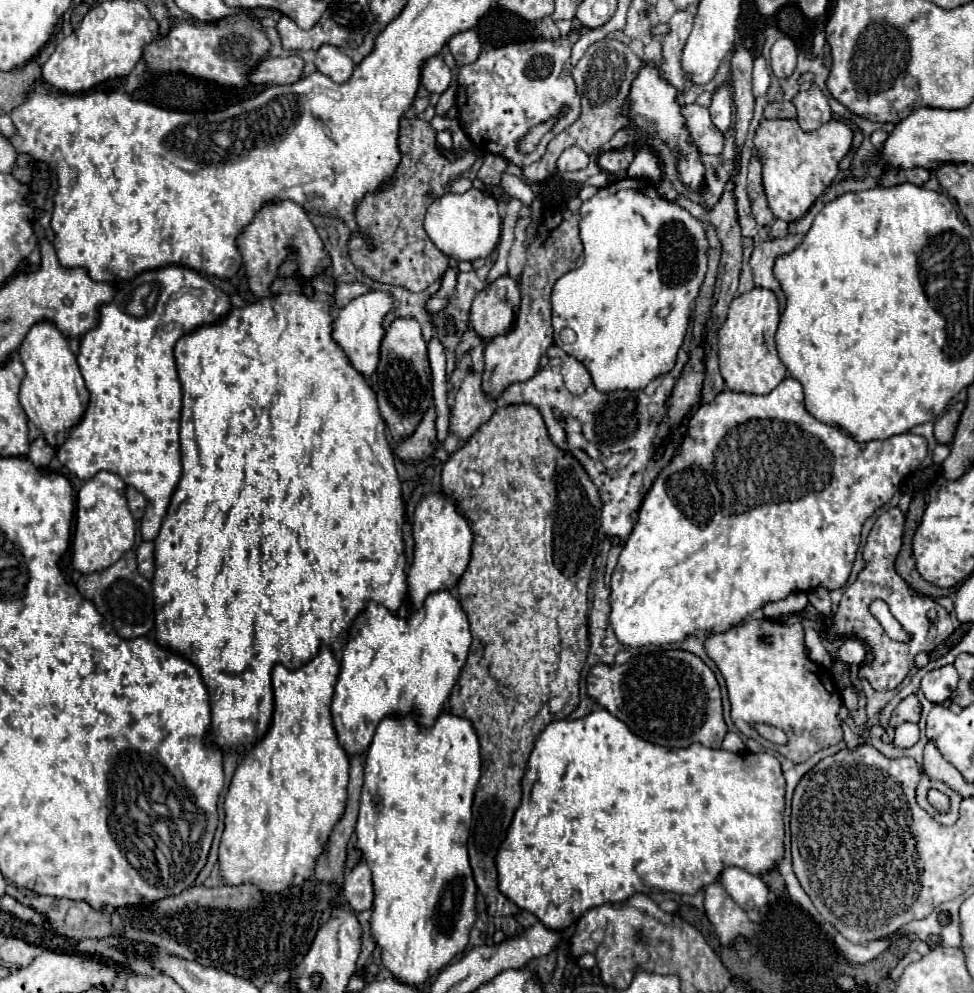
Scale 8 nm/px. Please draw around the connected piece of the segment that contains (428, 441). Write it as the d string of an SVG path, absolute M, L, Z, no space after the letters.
M430 407L424 413L416 431L400 441L400 445L396 447L396 455L404 461L416 463L420 459L428 459L434 453L434 445L436 445L436 409Z

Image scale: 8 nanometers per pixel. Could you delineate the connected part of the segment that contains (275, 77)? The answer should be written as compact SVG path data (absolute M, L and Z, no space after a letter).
M296 55L284 57L284 59L266 57L250 75L250 81L258 85L286 85L302 79L304 77L302 71L304 71L302 57L296 57Z

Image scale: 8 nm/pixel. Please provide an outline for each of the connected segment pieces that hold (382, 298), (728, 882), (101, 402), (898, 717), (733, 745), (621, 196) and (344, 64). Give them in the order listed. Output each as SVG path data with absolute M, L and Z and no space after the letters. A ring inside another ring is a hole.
M368 291L362 297L356 297L350 301L334 319L332 323L332 339L344 349L344 355L348 357L348 363L362 373L364 377L370 377L376 371L378 355L380 355L380 341L384 337L382 321L386 313L392 311L392 297L384 291Z
M728 867L720 875L720 885L728 891L728 895L744 909L744 911L762 911L768 903L768 887L766 883L752 875L746 873L744 869L738 867Z
M168 265L152 271L144 271L122 287L110 305L100 307L100 323L96 329L88 331L80 339L80 355L78 365L86 387L90 391L90 405L82 417L82 421L70 431L66 443L58 447L58 459L70 473L78 479L88 481L98 471L110 471L122 477L126 485L136 487L146 499L146 513L142 517L142 537L146 541L154 539L160 531L162 519L168 511L170 497L180 481L182 463L180 463L180 409L182 409L182 387L178 381L178 371L174 363L174 345L186 335L186 327L190 333L198 327L212 325L220 321L232 303L226 293L214 287L208 279L204 279L198 271ZM138 293L138 315L132 315L130 307L134 307L134 299Z
M908 695L906 699L900 701L900 705L896 707L896 711L892 713L890 725L892 725L892 727L898 727L898 725L904 723L904 721L918 723L918 721L920 721L920 711L922 711L922 705L920 705L918 697L916 697L916 695Z
M728 733L728 735L724 737L724 743L722 743L722 749L738 753L740 749L744 751L744 749L746 749L746 745L744 745L744 741L740 739L740 735L736 735L736 733Z
M620 179L616 183L610 183L608 187L602 187L590 201L584 201L580 207L580 239L584 243L584 265L578 269L572 269L568 273L564 273L554 289L552 289L552 329L554 329L554 339L556 345L576 357L592 375L592 383L596 389L600 389L602 393L610 393L616 389L628 389L628 391L636 391L636 389L644 389L652 379L656 379L658 375L668 373L674 363L676 363L676 353L684 341L686 335L686 327L688 327L688 317L690 317L690 307L692 301L696 299L700 285L704 281L706 275L706 251L708 251L708 239L706 239L706 229L704 223L694 219L686 209L666 201L664 197L660 197L656 193L656 189L644 181L638 179ZM562 327L570 327L576 331L578 339L572 345L562 345L558 341L558 333L562 331Z
M322 45L316 53L316 69L336 83L346 83L354 71L354 63L334 45Z

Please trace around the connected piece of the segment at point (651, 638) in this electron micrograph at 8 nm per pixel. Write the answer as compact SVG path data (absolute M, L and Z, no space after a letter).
M786 377L772 393L762 397L734 393L730 389L722 391L714 401L700 405L700 409L692 415L688 423L688 433L680 445L678 455L658 473L656 481L652 483L638 511L638 521L618 557L618 565L610 581L610 607L612 607L610 627L616 639L628 647L644 647L644 645L666 645L672 641L684 641L688 635L696 631L722 633L738 625L744 617L748 617L756 609L780 601L790 593L810 591L816 587L826 587L828 591L840 589L852 573L864 521L894 497L902 479L918 469L926 453L928 453L926 439L914 433L902 433L890 437L888 441L870 441L866 445L858 445L848 433L818 421L806 411L802 385L792 377Z

